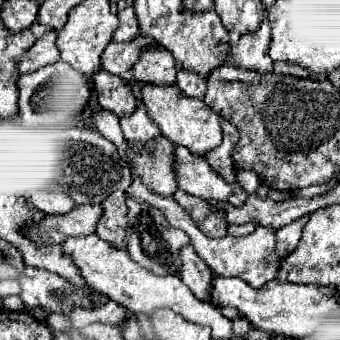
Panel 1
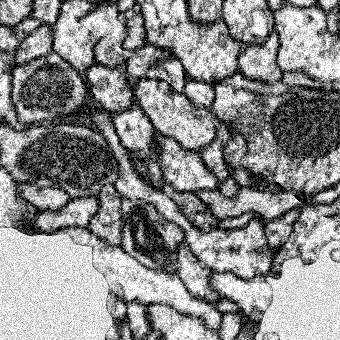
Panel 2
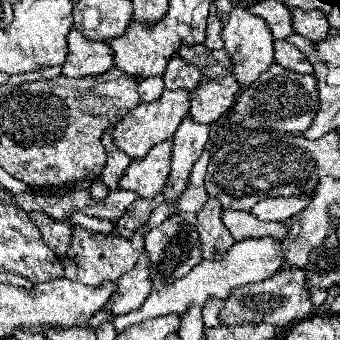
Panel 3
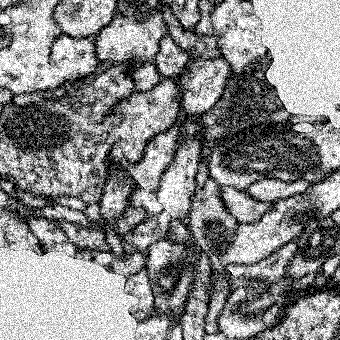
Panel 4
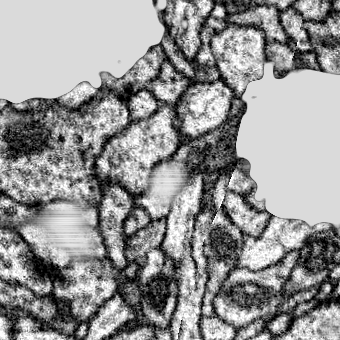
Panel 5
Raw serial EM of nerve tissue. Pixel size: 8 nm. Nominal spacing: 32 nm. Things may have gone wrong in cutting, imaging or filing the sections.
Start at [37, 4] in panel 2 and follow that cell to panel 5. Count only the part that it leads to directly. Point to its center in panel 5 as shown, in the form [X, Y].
[266, 18]

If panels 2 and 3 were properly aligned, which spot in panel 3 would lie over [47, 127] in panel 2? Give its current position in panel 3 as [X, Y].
[283, 134]

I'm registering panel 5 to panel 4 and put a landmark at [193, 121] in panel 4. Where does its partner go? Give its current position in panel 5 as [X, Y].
[199, 142]

